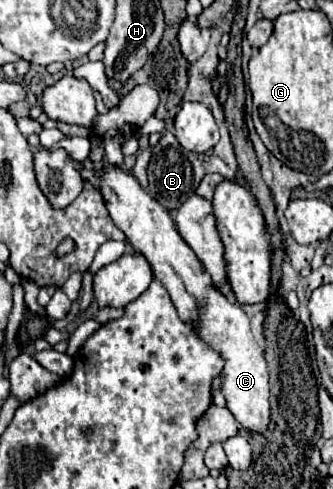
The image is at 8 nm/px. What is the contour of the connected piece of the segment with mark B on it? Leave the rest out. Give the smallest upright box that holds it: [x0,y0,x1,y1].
[147,131,245,209]

